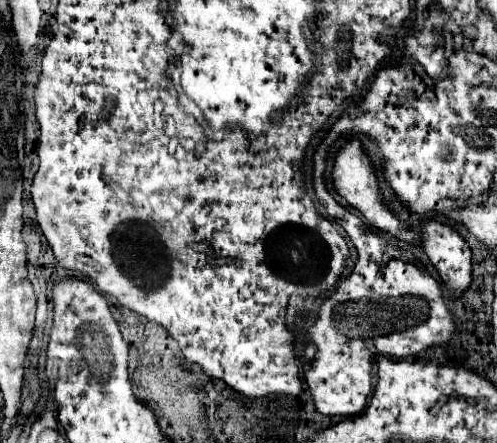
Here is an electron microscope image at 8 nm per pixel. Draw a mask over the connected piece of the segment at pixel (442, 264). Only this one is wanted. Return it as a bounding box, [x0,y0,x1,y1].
[422,222,472,298]

